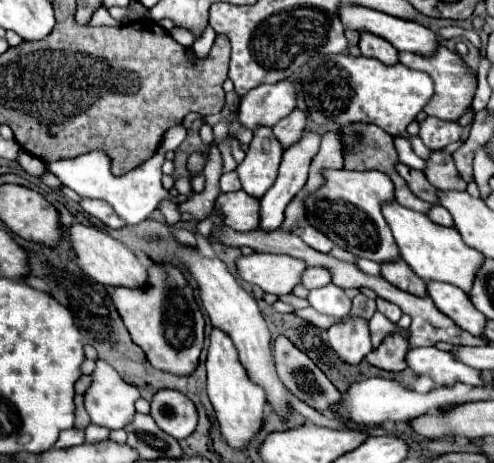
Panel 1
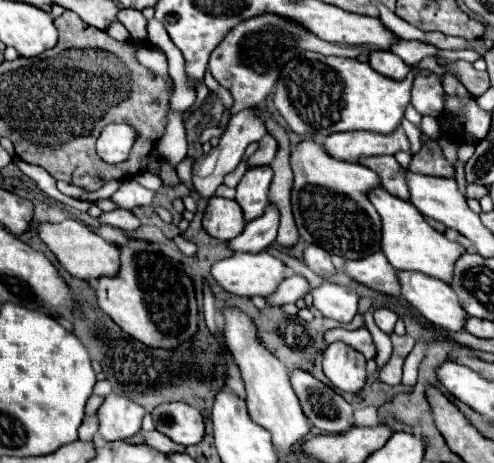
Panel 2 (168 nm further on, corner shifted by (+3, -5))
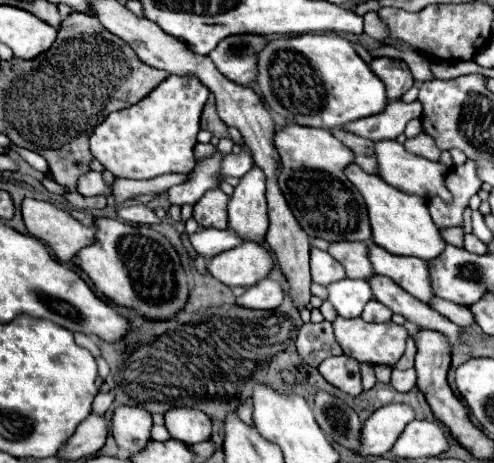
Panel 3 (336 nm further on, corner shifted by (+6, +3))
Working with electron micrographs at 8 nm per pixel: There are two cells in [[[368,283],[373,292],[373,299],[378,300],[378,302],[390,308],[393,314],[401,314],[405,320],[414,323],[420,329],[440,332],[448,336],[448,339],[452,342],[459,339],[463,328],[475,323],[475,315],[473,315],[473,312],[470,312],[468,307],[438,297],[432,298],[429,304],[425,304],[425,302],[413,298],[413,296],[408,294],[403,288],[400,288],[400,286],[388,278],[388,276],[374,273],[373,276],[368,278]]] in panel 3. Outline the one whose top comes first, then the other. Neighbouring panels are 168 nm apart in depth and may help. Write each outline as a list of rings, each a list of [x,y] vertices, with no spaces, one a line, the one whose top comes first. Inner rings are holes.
[[[374,273],[368,278],[368,283],[373,292],[373,299],[390,308],[393,314],[401,314],[405,320],[414,323],[420,329],[440,332],[448,336],[452,342],[461,336],[460,326],[441,316],[429,304],[413,298],[388,276]]]
[[[435,297],[432,298],[429,305],[434,311],[448,318],[448,320],[454,322],[454,324],[457,324],[462,329],[475,323],[475,315],[473,315],[473,312],[470,312],[468,307],[462,304],[455,304],[448,300]]]

